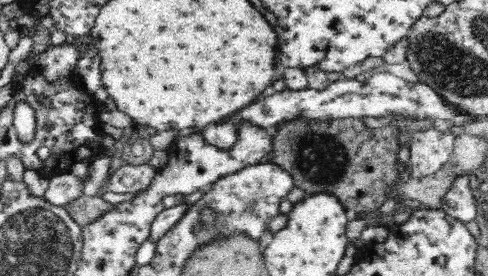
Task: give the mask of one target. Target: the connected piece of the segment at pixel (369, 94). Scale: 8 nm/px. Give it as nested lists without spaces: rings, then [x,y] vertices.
[[[386,69],[375,70],[367,74],[366,83],[360,83],[356,78],[330,82],[323,90],[306,88],[300,91],[284,90],[280,93],[266,95],[266,99],[242,109],[230,123],[214,125],[210,123],[206,129],[201,129],[204,141],[219,147],[223,151],[231,151],[237,141],[237,129],[234,121],[238,117],[246,117],[248,120],[271,129],[282,120],[289,120],[296,116],[306,115],[306,118],[358,118],[358,117],[382,117],[389,114],[404,115],[416,119],[443,119],[449,124],[458,127],[467,125],[472,120],[465,115],[456,113],[450,106],[443,103],[442,98],[425,83],[406,81],[402,77],[396,77]]]

